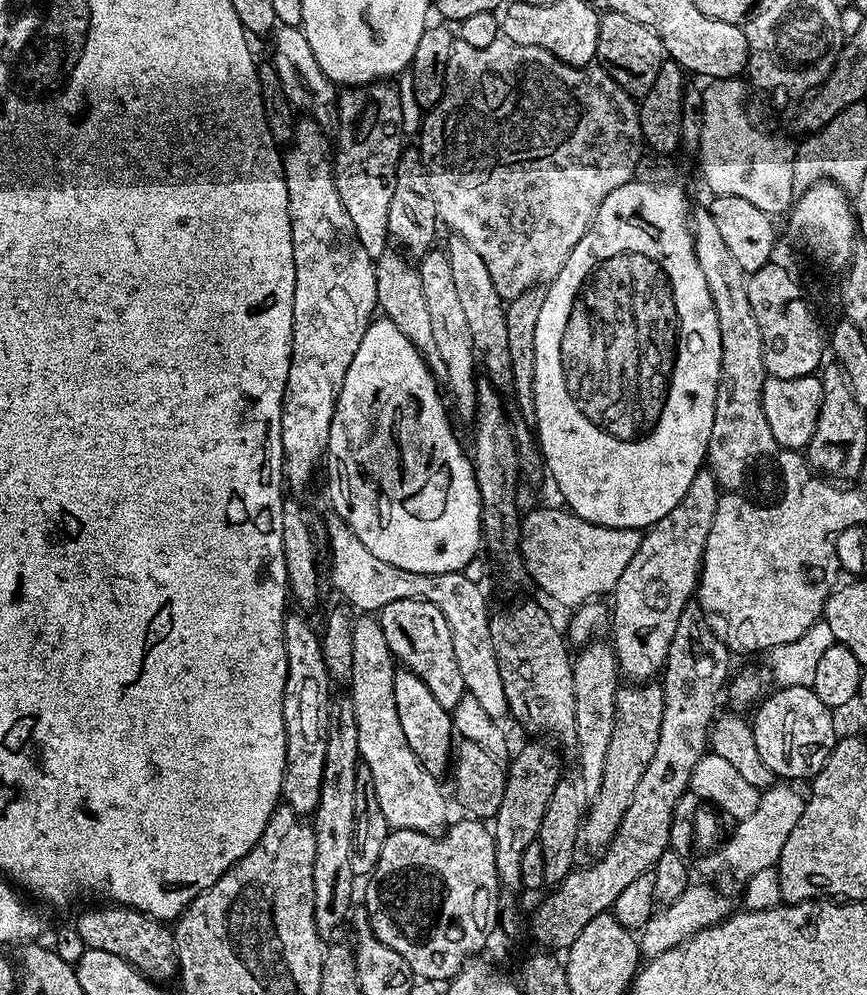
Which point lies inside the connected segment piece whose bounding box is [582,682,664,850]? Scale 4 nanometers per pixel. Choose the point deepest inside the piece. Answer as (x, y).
(639, 707)

